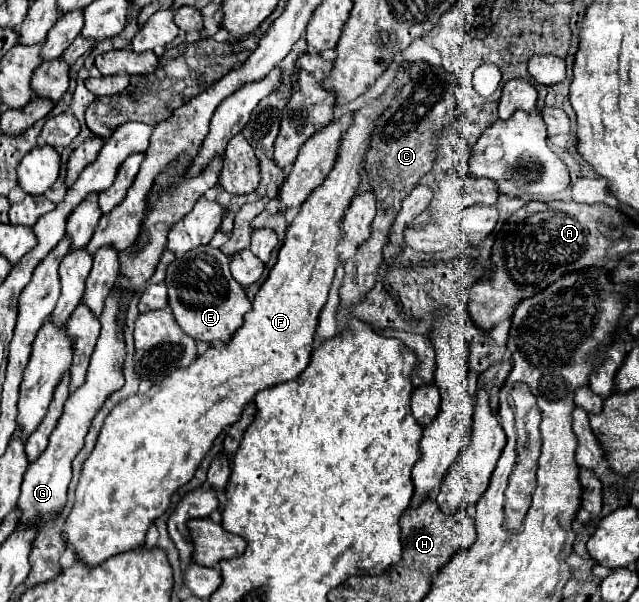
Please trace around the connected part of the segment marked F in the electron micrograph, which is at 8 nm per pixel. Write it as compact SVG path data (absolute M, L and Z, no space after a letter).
M398 66L394 74L394 82L388 86L386 94L378 98L370 108L360 108L354 112L354 124L348 128L348 132L342 138L334 170L328 174L324 184L318 186L314 194L310 194L308 200L302 204L300 214L294 218L294 222L290 224L286 232L284 244L278 252L278 262L270 270L266 282L260 286L252 302L252 310L244 316L244 324L234 332L230 342L210 346L188 368L174 370L162 382L154 384L146 394L136 394L132 398L126 398L104 420L96 448L92 450L90 458L84 462L80 482L76 488L76 502L64 528L64 538L68 540L68 544L76 548L78 558L84 560L88 566L96 566L108 560L110 556L138 548L144 542L148 526L170 508L172 494L180 486L192 480L198 464L202 462L206 452L212 448L212 442L216 440L216 436L226 426L234 424L240 418L242 408L260 390L280 382L294 380L308 366L318 316L328 300L328 290L334 280L336 268L340 264L336 254L336 244L340 240L338 222L342 220L360 184L358 166L364 158L364 148L370 138L370 130L372 130L370 122L372 118L378 118L386 110L386 106L394 102L398 88L406 84L408 80L410 78L404 72L404 66Z

